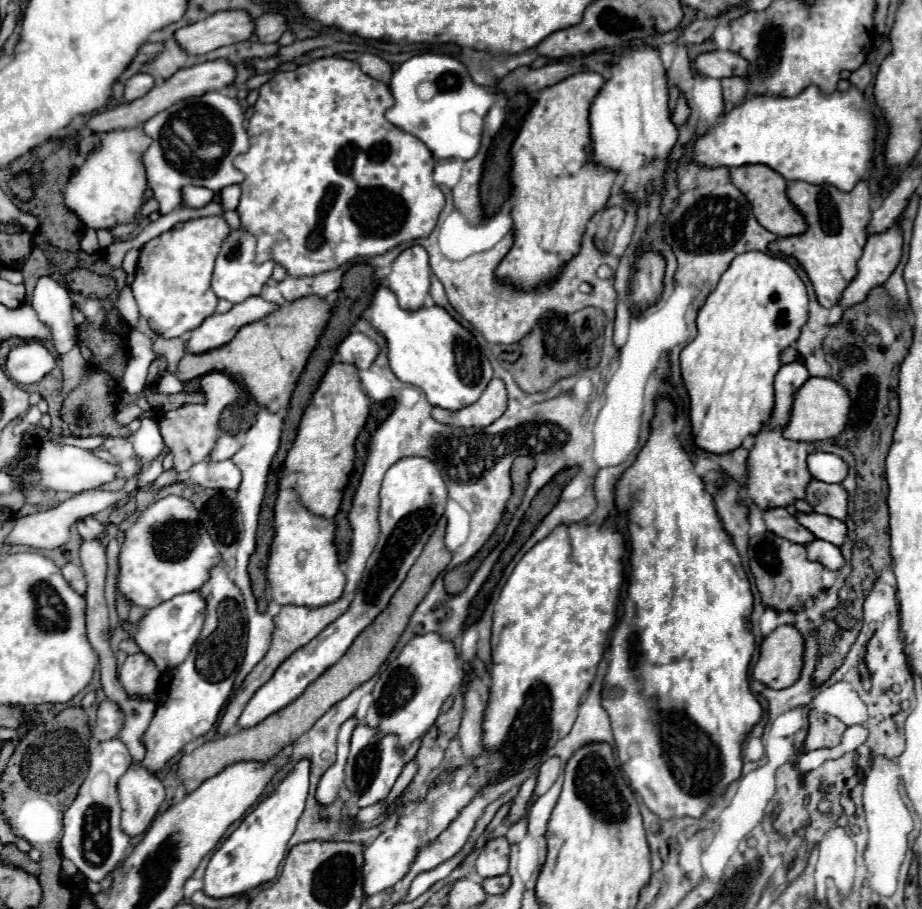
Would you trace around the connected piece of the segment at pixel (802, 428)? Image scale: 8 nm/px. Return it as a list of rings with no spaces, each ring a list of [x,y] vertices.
[[[808,378],[800,386],[800,390],[794,394],[790,420],[782,428],[782,436],[788,440],[800,440],[800,442],[834,438],[846,428],[848,412],[850,412],[850,396],[836,380],[832,380],[832,378]]]

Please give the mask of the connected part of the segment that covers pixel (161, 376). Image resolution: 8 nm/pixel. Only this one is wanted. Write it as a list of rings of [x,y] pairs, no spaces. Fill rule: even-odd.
[[[158,370],[158,378],[156,378],[156,390],[162,394],[176,394],[182,392],[182,382],[168,370]]]

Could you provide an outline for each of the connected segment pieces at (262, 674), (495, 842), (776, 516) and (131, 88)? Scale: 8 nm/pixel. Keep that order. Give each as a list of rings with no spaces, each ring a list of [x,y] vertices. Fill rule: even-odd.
[[[340,598],[338,602],[334,602],[334,604],[328,604],[328,606],[322,606],[322,608],[306,608],[306,606],[284,606],[276,616],[274,616],[274,636],[272,636],[272,642],[270,642],[270,648],[268,648],[268,652],[266,652],[266,656],[254,666],[254,670],[244,678],[244,682],[242,682],[242,686],[234,692],[234,698],[228,702],[228,706],[226,706],[226,712],[224,712],[224,716],[222,716],[222,720],[220,720],[220,724],[218,724],[218,734],[220,736],[224,736],[224,734],[230,734],[230,732],[234,732],[234,728],[236,728],[236,722],[238,722],[238,718],[240,718],[240,714],[242,714],[242,710],[244,710],[244,706],[248,704],[248,700],[254,696],[254,692],[262,686],[262,684],[266,684],[270,678],[272,678],[272,674],[276,672],[276,668],[292,654],[292,652],[296,652],[298,648],[302,648],[304,644],[308,644],[314,636],[318,636],[328,624],[332,624],[336,618],[340,618],[346,610],[348,610],[348,600],[344,600],[344,598]]]
[[[492,838],[480,850],[476,858],[476,872],[482,878],[502,876],[508,872],[508,858],[510,858],[510,844],[506,838]]]
[[[768,508],[768,510],[764,510],[762,518],[764,518],[766,528],[770,532],[774,532],[774,534],[778,534],[782,538],[788,538],[788,540],[792,540],[796,544],[806,544],[806,542],[814,540],[812,532],[802,528],[786,508]]]
[[[134,74],[126,84],[124,84],[124,100],[132,102],[136,98],[142,98],[146,92],[150,92],[150,88],[154,86],[154,78],[150,74]]]

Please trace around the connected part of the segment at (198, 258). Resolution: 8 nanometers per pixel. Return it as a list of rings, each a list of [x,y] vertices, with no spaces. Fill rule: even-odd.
[[[222,216],[188,220],[162,236],[150,240],[140,250],[136,268],[136,280],[132,284],[140,316],[144,316],[150,328],[164,338],[182,336],[198,328],[218,304],[216,294],[210,288],[212,262],[216,260],[222,240],[230,234],[230,226]]]

